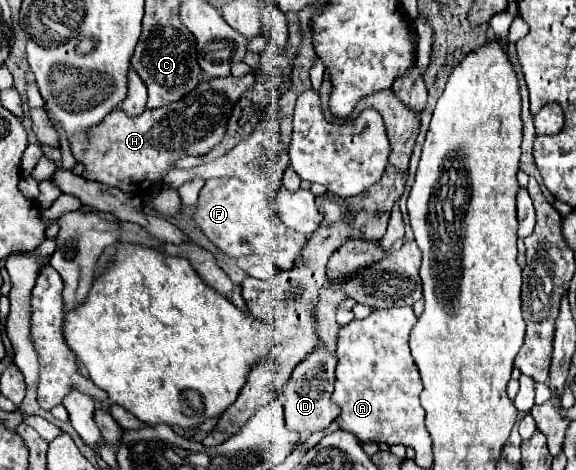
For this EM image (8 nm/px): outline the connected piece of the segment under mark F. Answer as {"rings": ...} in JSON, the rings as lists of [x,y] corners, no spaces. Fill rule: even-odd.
{"rings":[[[261,176],[253,178],[251,182],[249,178],[215,178],[207,180],[199,194],[193,212],[193,222],[219,250],[223,250],[227,256],[233,256],[231,258],[234,258],[238,267],[247,273],[247,277],[271,280],[281,270],[275,259],[275,249],[279,242],[279,224],[283,222],[279,219],[277,210],[269,206],[269,202],[273,202],[273,194],[281,187],[282,177],[279,180],[269,180],[267,176]],[[241,216],[245,216],[245,224],[241,222]]]}

